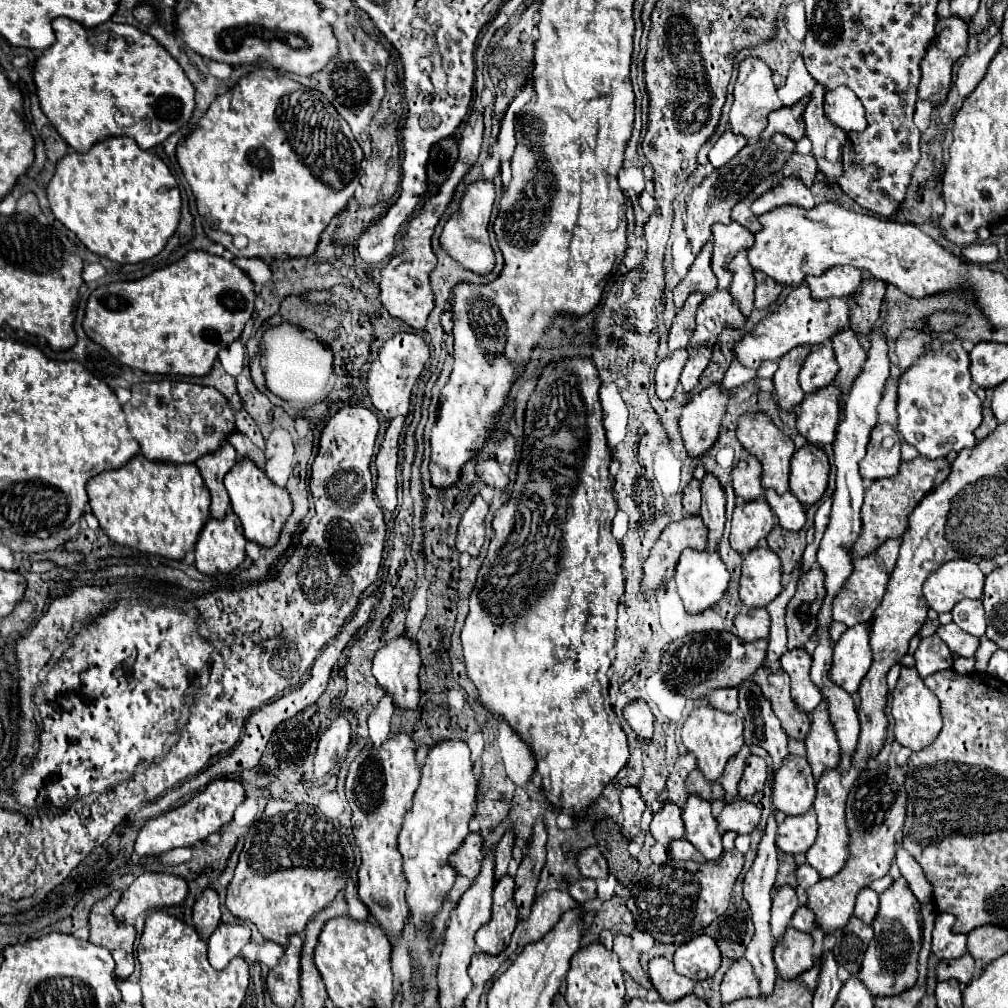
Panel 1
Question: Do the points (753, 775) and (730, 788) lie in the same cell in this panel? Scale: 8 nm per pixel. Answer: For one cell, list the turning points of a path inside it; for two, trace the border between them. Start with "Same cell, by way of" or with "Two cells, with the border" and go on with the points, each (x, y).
Two cells, with the border (738, 795), (738, 786), (743, 776), (743, 771), (745, 768), (747, 757), (750, 757), (752, 755)

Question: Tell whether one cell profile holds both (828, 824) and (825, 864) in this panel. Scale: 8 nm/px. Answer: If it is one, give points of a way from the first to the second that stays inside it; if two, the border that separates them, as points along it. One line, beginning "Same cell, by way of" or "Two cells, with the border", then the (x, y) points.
Same cell, by way of (831, 844)

